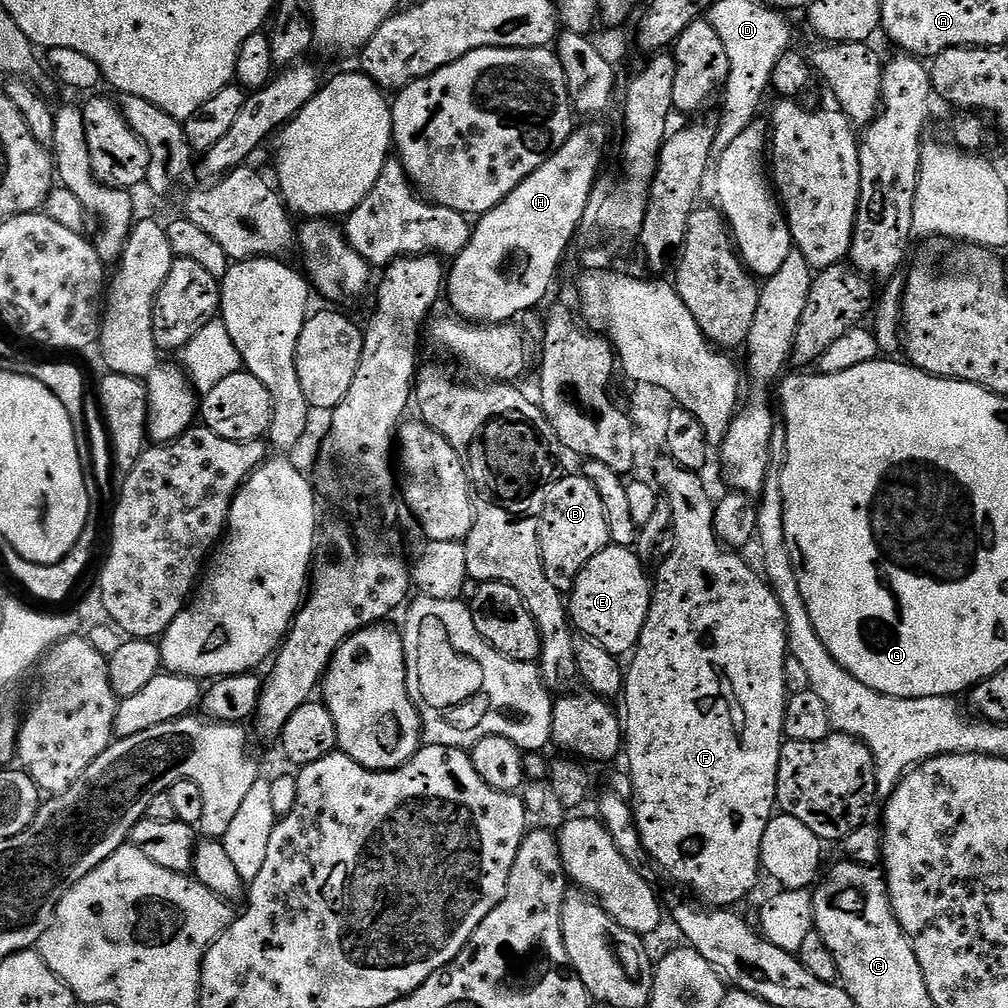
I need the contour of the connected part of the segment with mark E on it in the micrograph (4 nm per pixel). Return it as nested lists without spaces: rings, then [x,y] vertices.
[[[609,543],[586,562],[566,600],[573,629],[598,642],[617,658],[627,657],[635,649],[652,605],[654,584],[649,573],[648,576],[644,573],[643,563],[632,548]]]

